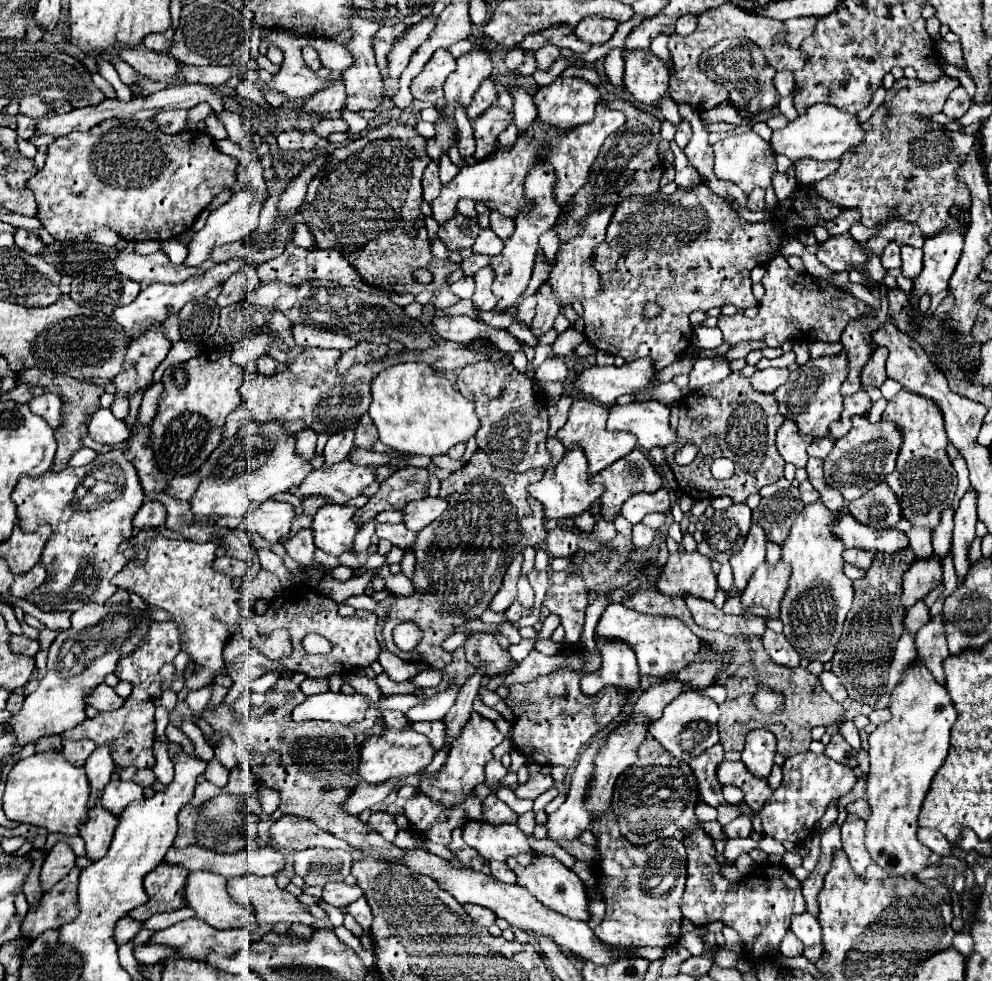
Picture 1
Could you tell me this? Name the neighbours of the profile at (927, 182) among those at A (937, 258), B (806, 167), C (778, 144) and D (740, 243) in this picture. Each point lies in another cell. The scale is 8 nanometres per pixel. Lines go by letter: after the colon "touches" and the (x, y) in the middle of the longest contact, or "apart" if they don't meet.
A: touches (942, 230)
B: touches (830, 173)
C: touches (856, 145)
D: touches (825, 198)

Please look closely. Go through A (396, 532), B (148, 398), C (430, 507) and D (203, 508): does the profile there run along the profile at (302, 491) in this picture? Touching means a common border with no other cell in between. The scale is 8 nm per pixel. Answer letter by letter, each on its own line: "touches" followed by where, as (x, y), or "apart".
A: apart
B: apart
C: apart
D: touches (301, 482)

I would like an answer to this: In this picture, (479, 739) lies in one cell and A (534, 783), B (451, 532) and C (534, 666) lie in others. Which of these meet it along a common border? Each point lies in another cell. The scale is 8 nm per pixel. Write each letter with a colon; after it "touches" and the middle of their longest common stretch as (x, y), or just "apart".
A: apart
B: apart
C: apart

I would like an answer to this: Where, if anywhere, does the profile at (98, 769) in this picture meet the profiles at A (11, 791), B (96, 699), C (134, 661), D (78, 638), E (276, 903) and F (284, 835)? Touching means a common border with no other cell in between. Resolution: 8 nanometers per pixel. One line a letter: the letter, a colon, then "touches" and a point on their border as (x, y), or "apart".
A: touches (89, 787)
B: apart
C: touches (112, 749)
D: apart
E: apart
F: apart

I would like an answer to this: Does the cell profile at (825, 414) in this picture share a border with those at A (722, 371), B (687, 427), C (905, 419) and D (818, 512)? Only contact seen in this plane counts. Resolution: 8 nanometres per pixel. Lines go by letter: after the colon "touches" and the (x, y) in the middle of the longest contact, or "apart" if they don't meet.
A: apart
B: touches (778, 407)
C: apart
D: apart

